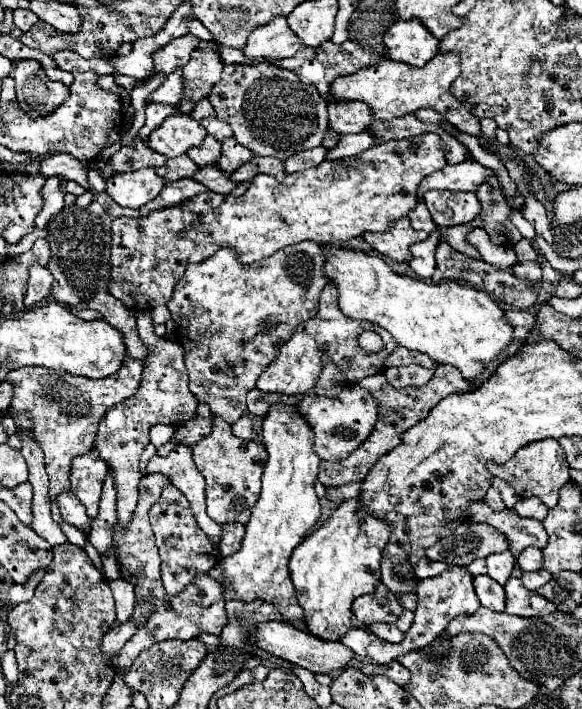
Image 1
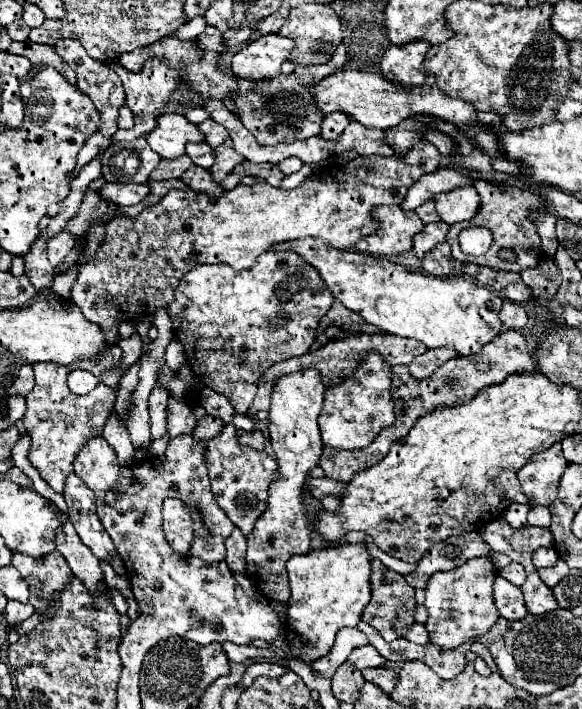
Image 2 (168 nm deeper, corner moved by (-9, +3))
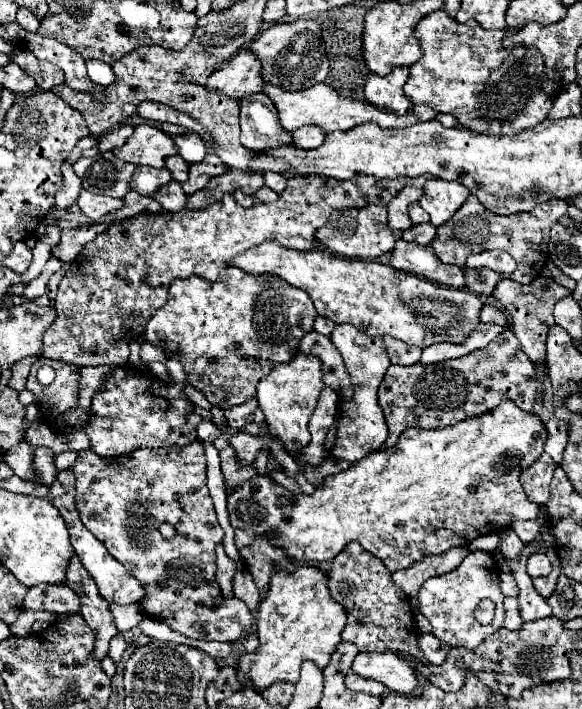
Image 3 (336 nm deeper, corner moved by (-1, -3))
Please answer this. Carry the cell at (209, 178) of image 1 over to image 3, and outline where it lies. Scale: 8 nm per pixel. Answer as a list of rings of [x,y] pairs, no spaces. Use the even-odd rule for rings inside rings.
[[[170,181],[160,187],[160,191],[156,191],[152,197],[156,197],[166,211],[180,211],[184,209],[184,203],[188,203],[188,195],[184,195],[182,185],[176,181]]]

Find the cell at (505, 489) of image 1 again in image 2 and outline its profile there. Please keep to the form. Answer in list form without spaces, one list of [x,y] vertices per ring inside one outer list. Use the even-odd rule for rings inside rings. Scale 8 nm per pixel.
[[[512,505],[512,507],[508,507],[506,509],[506,515],[504,515],[504,519],[512,525],[512,527],[526,527],[528,523],[526,523],[526,513],[528,513],[528,509],[530,509],[530,505]]]

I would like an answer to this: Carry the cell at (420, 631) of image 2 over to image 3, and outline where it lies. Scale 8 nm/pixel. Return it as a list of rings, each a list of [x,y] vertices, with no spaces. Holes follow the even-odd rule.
[[[430,633],[418,635],[418,649],[422,651],[424,659],[428,659],[428,661],[434,663],[434,665],[444,663],[446,653],[450,651],[450,647],[448,647],[446,643],[442,643],[440,639],[436,639],[436,637],[430,635]]]

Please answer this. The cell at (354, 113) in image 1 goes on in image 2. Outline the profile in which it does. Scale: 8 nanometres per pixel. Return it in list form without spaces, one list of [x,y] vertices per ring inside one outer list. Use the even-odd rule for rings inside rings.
[[[330,113],[328,117],[324,117],[324,121],[320,125],[320,137],[326,141],[332,141],[344,131],[344,127],[348,123],[350,121],[348,121],[348,117],[344,117],[344,113]]]

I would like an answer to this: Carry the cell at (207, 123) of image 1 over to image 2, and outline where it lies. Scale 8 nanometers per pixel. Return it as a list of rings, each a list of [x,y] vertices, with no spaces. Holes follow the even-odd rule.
[[[206,119],[198,127],[200,127],[200,133],[204,133],[204,143],[208,143],[212,149],[216,149],[224,139],[228,139],[228,131],[212,119]]]

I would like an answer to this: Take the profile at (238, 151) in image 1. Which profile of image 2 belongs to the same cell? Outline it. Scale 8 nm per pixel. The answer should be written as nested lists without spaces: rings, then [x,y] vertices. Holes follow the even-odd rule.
[[[226,139],[220,147],[216,147],[214,155],[216,155],[216,161],[208,171],[212,175],[212,181],[216,181],[216,183],[220,183],[236,165],[240,165],[244,161],[244,157],[234,151],[230,139]]]

